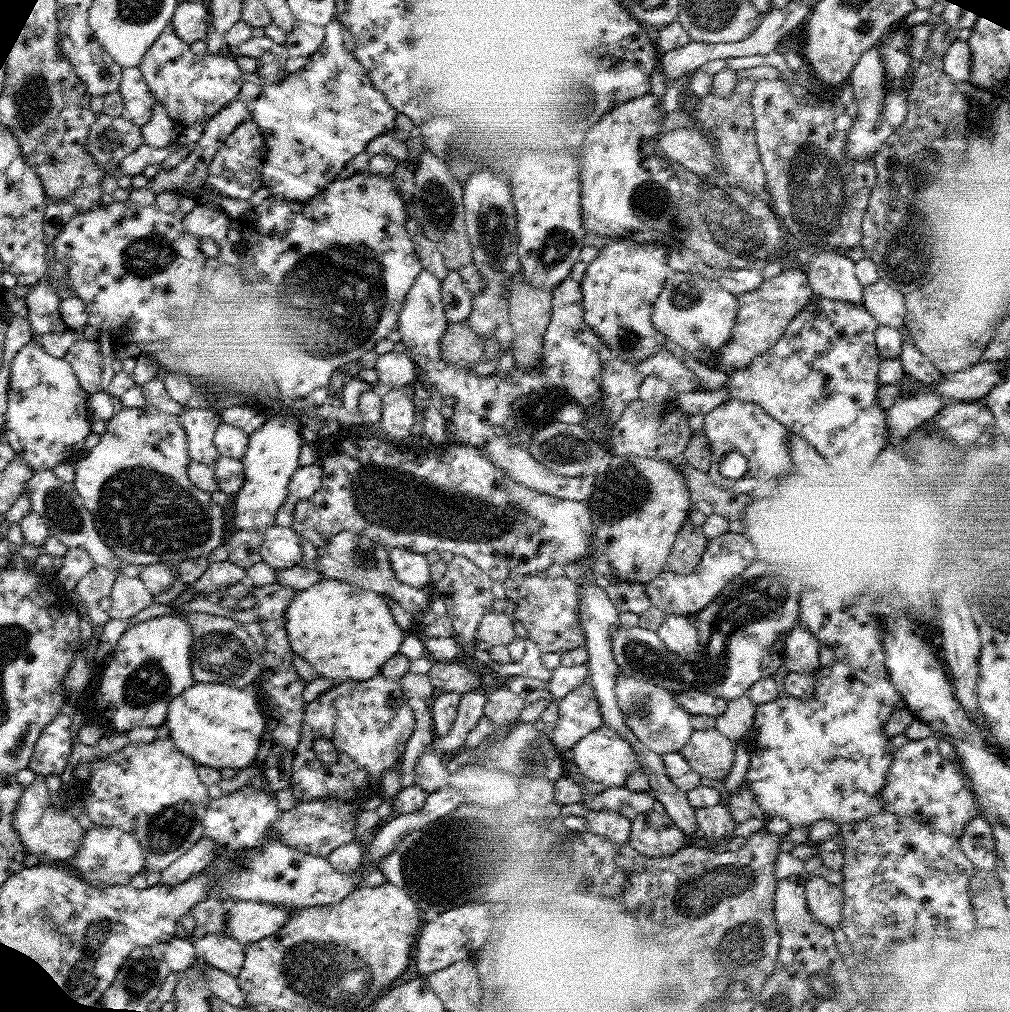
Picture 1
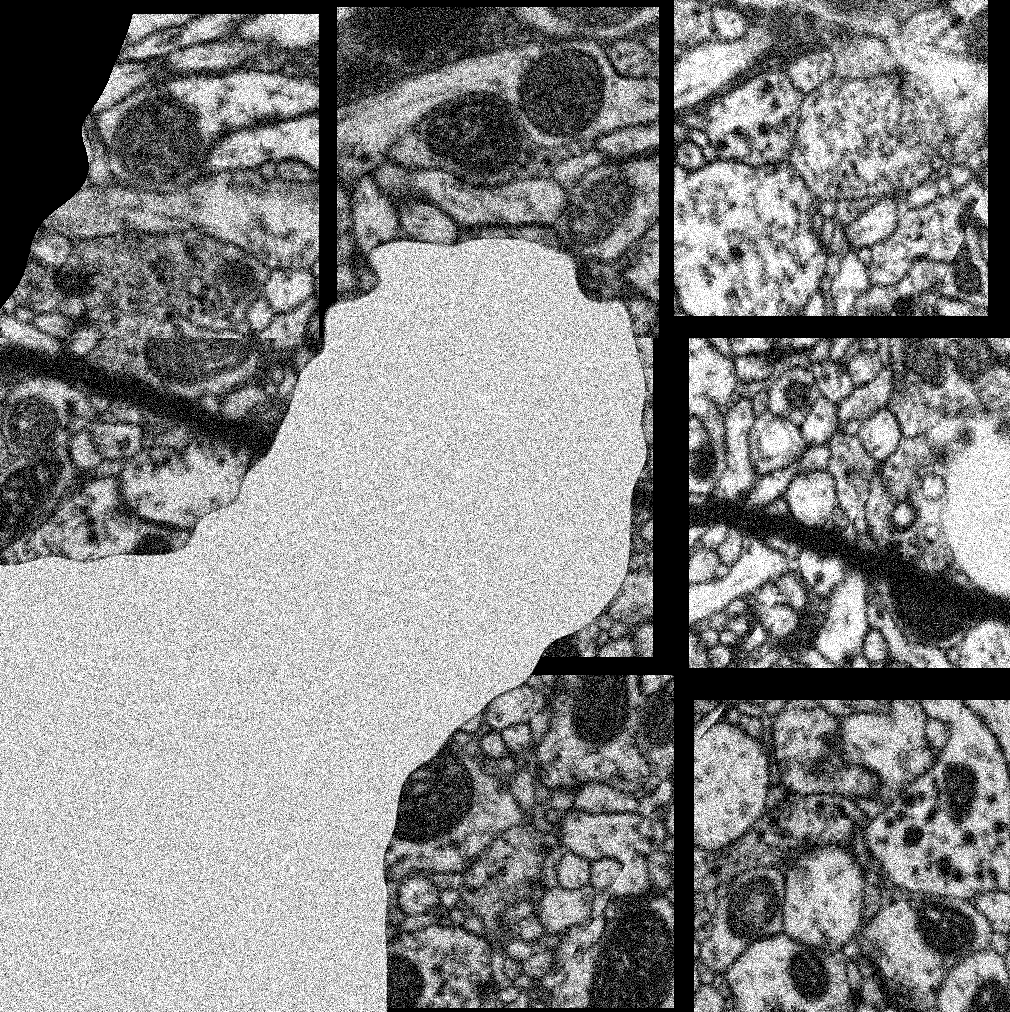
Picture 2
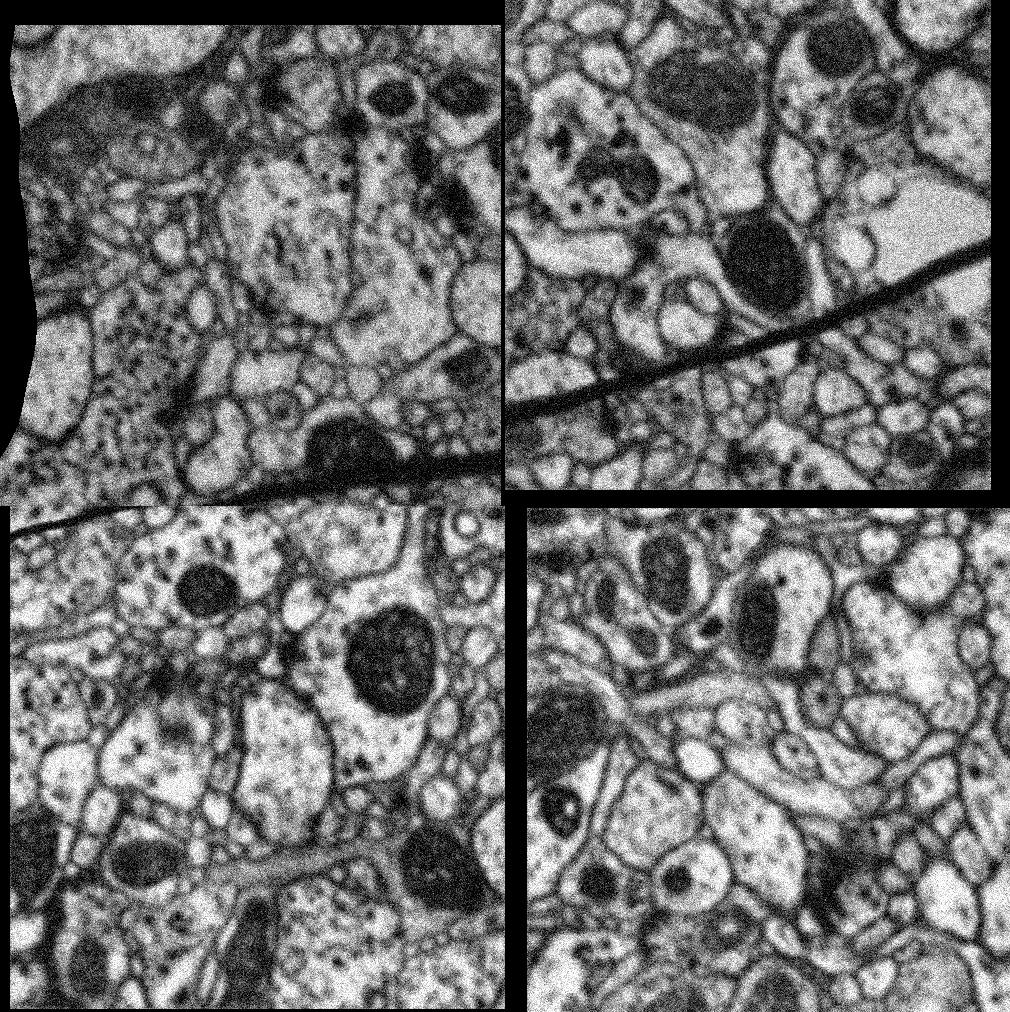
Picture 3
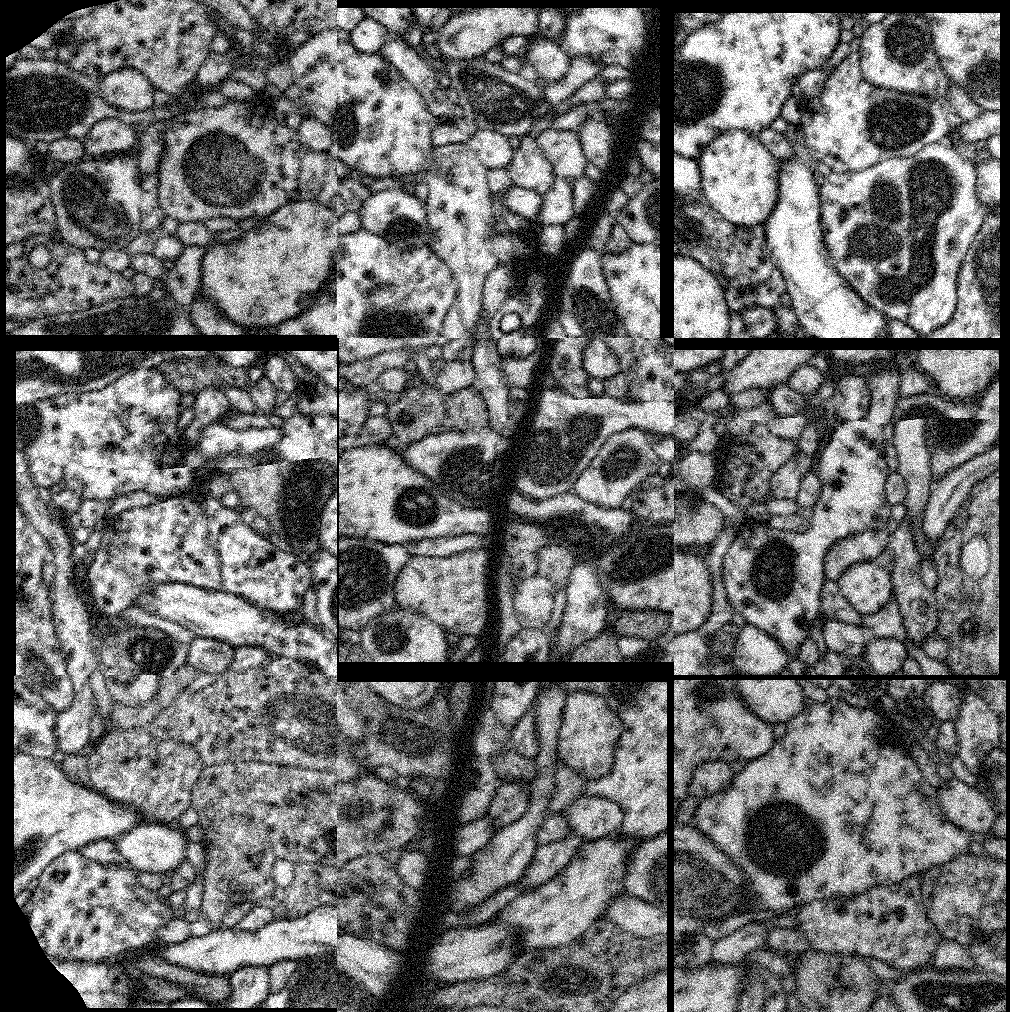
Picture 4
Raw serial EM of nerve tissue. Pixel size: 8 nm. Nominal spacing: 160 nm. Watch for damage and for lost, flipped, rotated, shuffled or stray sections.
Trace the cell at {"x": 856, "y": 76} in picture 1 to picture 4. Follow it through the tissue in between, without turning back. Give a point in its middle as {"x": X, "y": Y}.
{"x": 152, "y": 848}

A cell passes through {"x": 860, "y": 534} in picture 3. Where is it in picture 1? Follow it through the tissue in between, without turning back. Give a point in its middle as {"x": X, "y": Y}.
{"x": 679, "y": 635}

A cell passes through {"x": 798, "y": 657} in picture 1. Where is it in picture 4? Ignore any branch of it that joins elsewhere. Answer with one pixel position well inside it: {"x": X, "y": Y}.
{"x": 712, "y": 778}

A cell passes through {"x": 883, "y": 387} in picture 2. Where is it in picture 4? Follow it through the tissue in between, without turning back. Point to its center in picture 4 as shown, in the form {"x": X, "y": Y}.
{"x": 977, "y": 729}

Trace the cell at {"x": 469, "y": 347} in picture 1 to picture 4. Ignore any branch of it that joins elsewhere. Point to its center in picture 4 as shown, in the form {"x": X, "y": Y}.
{"x": 466, "y": 412}

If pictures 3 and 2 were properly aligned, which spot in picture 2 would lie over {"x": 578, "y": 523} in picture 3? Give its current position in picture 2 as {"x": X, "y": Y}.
{"x": 612, "y": 685}

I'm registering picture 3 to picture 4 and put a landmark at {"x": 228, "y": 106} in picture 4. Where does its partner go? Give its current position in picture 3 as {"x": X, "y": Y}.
{"x": 129, "y": 688}

